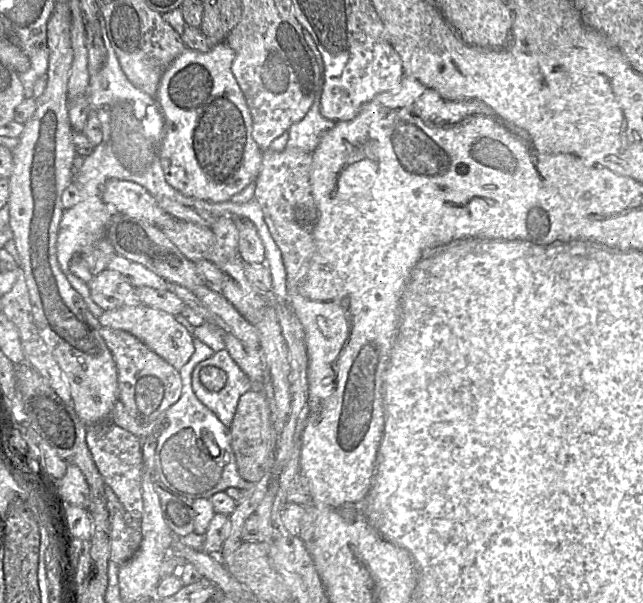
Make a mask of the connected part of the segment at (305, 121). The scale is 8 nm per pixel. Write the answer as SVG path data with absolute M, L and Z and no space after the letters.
M316 97L304 118L289 128L286 148L298 152L313 153L323 134L333 128L336 123L321 114L320 97Z

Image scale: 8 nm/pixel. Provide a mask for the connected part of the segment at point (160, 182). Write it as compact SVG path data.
M102 15L100 20L107 57L100 71L94 77L90 77L86 96L100 120L102 140L90 155L83 158L78 175L75 173L80 201L64 210L57 238L59 266L96 318L99 318L104 310L91 298L88 283L72 274L69 267L74 255L86 252L101 238L107 236L112 210L102 200L103 185L108 179L115 178L138 183L153 196L171 198L176 195L165 180L160 163L160 146L165 134L165 121L158 101L155 96L148 95L128 80L108 38Z

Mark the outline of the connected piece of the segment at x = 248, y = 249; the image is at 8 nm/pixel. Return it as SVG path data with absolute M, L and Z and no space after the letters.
M231 216L239 232L238 252L244 264L264 264L265 248L255 225L243 216Z

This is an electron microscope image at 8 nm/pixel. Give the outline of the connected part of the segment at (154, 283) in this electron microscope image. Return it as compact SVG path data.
M115 254L110 261L107 269L119 272L135 288L147 286L158 290L169 290L169 284L171 283L143 265L130 261L117 254Z

